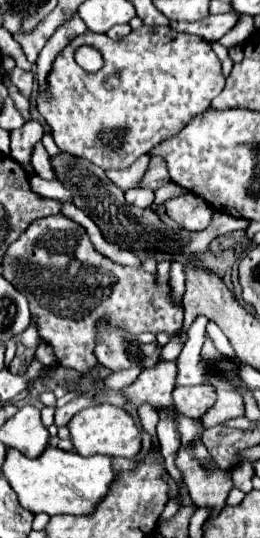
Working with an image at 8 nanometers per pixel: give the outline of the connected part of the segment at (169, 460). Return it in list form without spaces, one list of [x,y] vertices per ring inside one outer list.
[[[160,418],[160,422],[158,422],[158,440],[160,440],[160,446],[162,446],[166,470],[176,480],[176,484],[180,484],[182,474],[174,464],[174,452],[176,452],[176,446],[180,444],[180,440],[176,438],[176,428],[172,426],[170,418]]]

